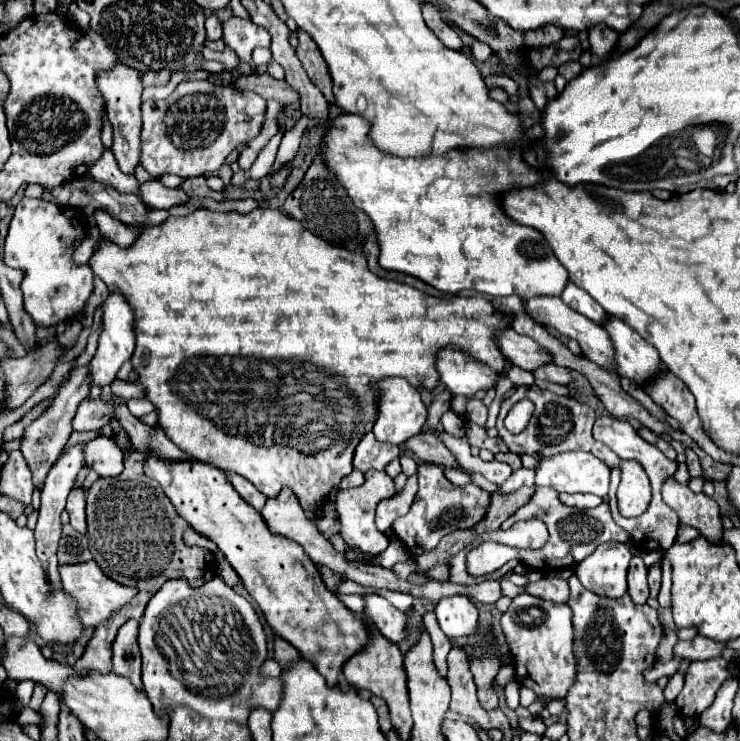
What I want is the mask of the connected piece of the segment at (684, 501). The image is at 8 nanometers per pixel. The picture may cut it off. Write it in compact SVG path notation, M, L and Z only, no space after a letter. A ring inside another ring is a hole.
M674 479L664 483L662 497L678 513L680 523L698 529L710 543L722 543L722 521L714 499L704 493L692 493L688 485L680 485Z

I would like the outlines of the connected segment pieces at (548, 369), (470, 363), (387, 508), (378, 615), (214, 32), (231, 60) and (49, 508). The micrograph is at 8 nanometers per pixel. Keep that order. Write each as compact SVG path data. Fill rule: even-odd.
M544 365L538 371L534 371L534 377L546 379L546 381L552 381L552 383L558 383L558 385L568 385L572 381L570 369L558 367L558 365Z
M452 347L438 353L436 369L448 391L452 395L464 395L464 397L472 397L478 391L496 389L500 379L500 373L490 369L488 365L482 365L468 353L462 353Z
M410 475L408 481L406 481L406 489L402 491L402 495L396 495L392 499L384 499L378 503L378 509L376 509L376 527L380 531L386 531L389 529L393 521L397 516L406 515L412 501L414 501L414 495L418 491L418 475Z
M364 595L364 601L366 601L364 615L368 615L374 621L374 625L378 627L378 631L384 637L388 637L394 643L406 641L410 637L408 617L402 611L398 611L396 607L392 607L380 595Z
M210 15L206 19L206 33L208 33L208 41L218 41L222 37L222 27L220 27L220 21L216 15Z
M226 47L224 51L210 51L210 49L206 49L204 57L220 61L224 65L222 73L232 73L232 71L236 71L240 67L240 59L238 59L238 55L230 47Z
M76 443L72 447L66 449L66 453L62 453L56 463L52 465L46 481L44 481L44 487L42 487L42 505L40 505L40 511L38 511L38 525L36 525L36 531L34 531L34 537L36 537L36 555L38 559L42 561L46 573L48 573L48 579L54 587L62 585L60 583L60 575L58 575L58 559L56 559L56 549L58 549L58 539L62 535L62 521L60 521L60 513L64 511L66 507L66 497L68 493L72 491L74 487L74 481L76 481L76 475L78 471L84 467L84 443Z

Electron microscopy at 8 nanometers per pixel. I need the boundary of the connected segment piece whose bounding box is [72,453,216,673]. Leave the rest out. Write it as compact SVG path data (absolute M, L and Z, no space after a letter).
M130 453L124 461L120 477L100 477L86 493L86 517L88 517L88 541L94 561L114 581L122 585L134 585L140 593L128 607L114 613L108 621L96 627L86 653L74 663L76 673L110 673L112 671L112 643L118 629L128 619L140 619L150 597L168 579L186 579L192 587L200 587L216 575L216 559L208 549L184 545L182 533L190 527L176 513L162 487L148 479L142 471L142 453Z

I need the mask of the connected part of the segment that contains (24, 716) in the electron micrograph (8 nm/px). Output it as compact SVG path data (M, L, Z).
M24 707L23 710L18 715L18 718L16 719L19 725L27 725L27 724L35 724L39 725L40 720L39 716L37 716L37 712L33 711L29 707Z

